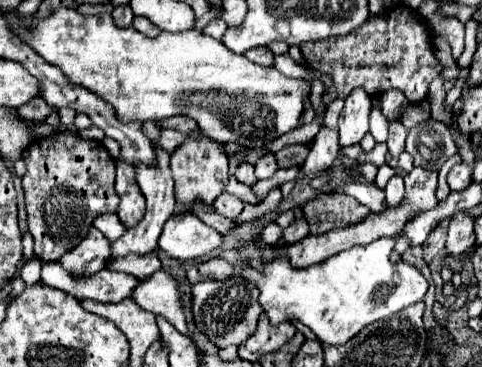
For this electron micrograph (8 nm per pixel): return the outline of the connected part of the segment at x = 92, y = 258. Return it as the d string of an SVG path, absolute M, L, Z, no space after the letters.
M90 229L90 233L74 247L66 257L60 257L58 263L66 267L74 277L90 277L90 273L98 273L106 267L106 259L110 257L110 241L98 231Z

